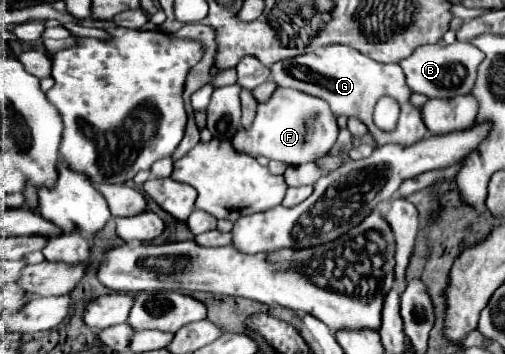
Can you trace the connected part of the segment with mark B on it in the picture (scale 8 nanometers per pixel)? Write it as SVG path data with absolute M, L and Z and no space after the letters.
M468 42L454 44L428 44L420 46L414 54L400 60L400 68L406 76L406 84L412 92L424 94L428 98L454 98L460 94L468 94L472 90L472 82L476 80L476 66L480 64L480 50Z

